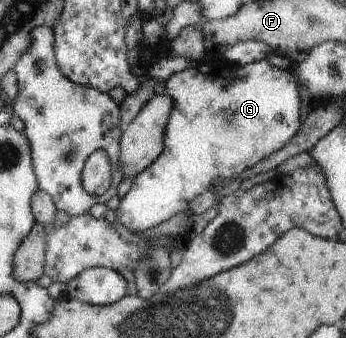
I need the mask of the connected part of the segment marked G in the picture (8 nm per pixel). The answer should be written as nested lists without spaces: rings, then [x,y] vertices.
[[[267,60],[241,66],[239,71],[234,70],[232,76],[227,78],[208,65],[185,69],[172,75],[162,90],[167,97],[173,99],[174,105],[165,127],[163,151],[156,161],[134,177],[129,191],[122,197],[115,211],[116,223],[142,235],[145,230],[179,213],[191,214],[191,210],[187,209],[189,201],[212,190],[214,180],[239,177],[271,153],[281,151],[299,128],[297,82],[292,68],[281,70],[271,66]]]

